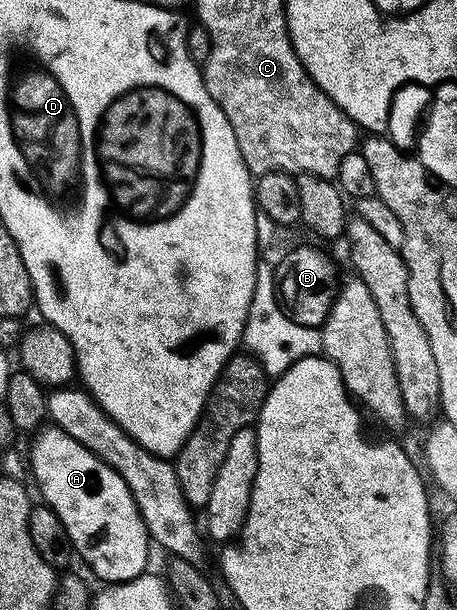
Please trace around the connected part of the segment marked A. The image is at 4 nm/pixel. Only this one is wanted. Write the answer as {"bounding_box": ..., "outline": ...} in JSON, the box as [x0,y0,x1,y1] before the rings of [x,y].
{"bounding_box":[27,425,151,585],"outline":[[[45,425],[32,436],[33,448],[27,451],[28,470],[31,479],[37,482],[44,502],[57,514],[59,521],[63,521],[63,529],[67,529],[67,537],[71,537],[74,552],[82,559],[105,585],[115,583],[130,583],[133,579],[142,578],[146,573],[145,566],[149,563],[149,547],[151,540],[149,531],[145,527],[143,517],[131,497],[131,489],[95,453],[91,453],[75,437],[63,433],[63,429],[52,425]]]}

